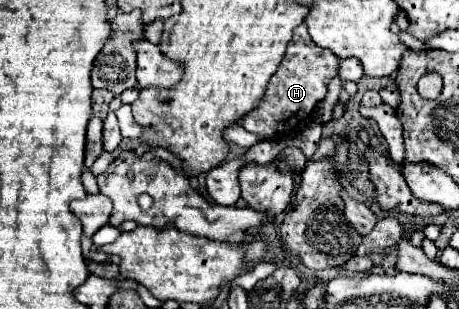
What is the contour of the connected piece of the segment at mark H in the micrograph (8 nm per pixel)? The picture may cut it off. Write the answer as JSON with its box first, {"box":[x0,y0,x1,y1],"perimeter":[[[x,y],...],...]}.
{"box":[243,24,339,140],"perimeter":[[[299,24],[295,28],[295,34],[289,42],[287,54],[279,66],[279,70],[273,74],[265,96],[261,98],[259,108],[249,112],[249,116],[243,118],[243,128],[251,134],[257,134],[261,140],[275,138],[283,134],[283,124],[299,124],[301,120],[309,118],[317,102],[321,102],[327,94],[327,84],[331,78],[339,74],[339,58],[333,56],[333,52],[319,48],[307,32],[305,24]]]}

